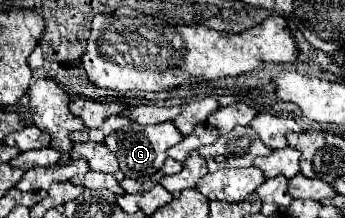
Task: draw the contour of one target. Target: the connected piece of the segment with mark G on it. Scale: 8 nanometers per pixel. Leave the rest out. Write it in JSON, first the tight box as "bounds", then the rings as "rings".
{"bounds":[104,121,182,179],"rings":[[[166,121],[166,123],[158,123],[158,125],[138,125],[138,123],[132,123],[128,127],[122,127],[122,131],[116,131],[114,135],[108,135],[104,139],[104,145],[116,155],[118,163],[120,163],[120,169],[126,177],[132,177],[132,179],[140,179],[140,177],[148,177],[152,173],[156,173],[164,161],[166,161],[166,149],[176,145],[178,141],[182,139],[180,131],[174,127],[172,121]]]}

